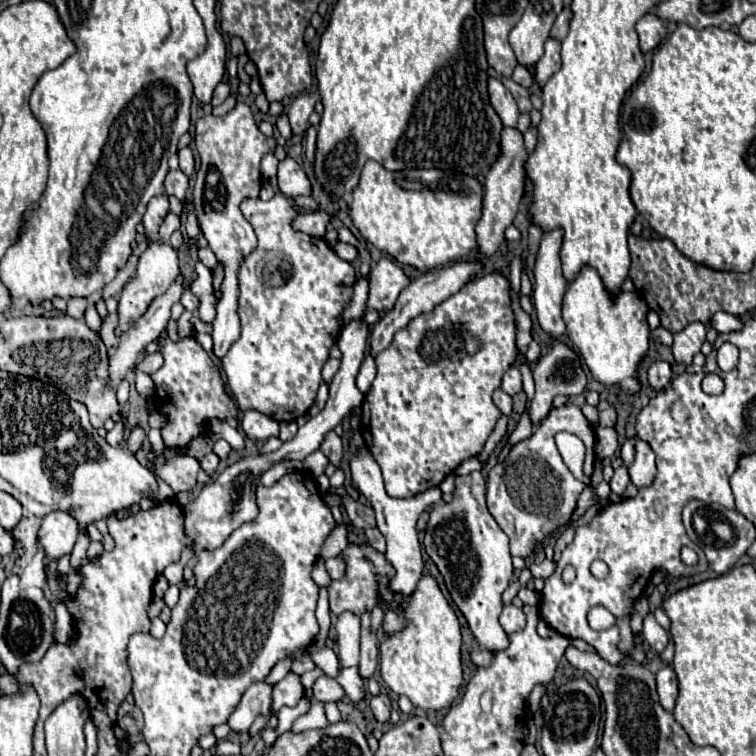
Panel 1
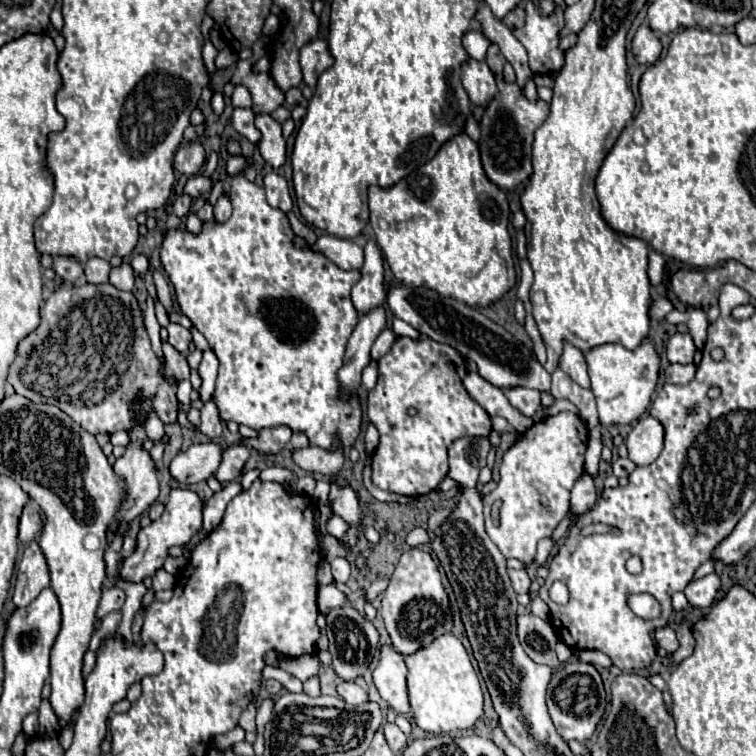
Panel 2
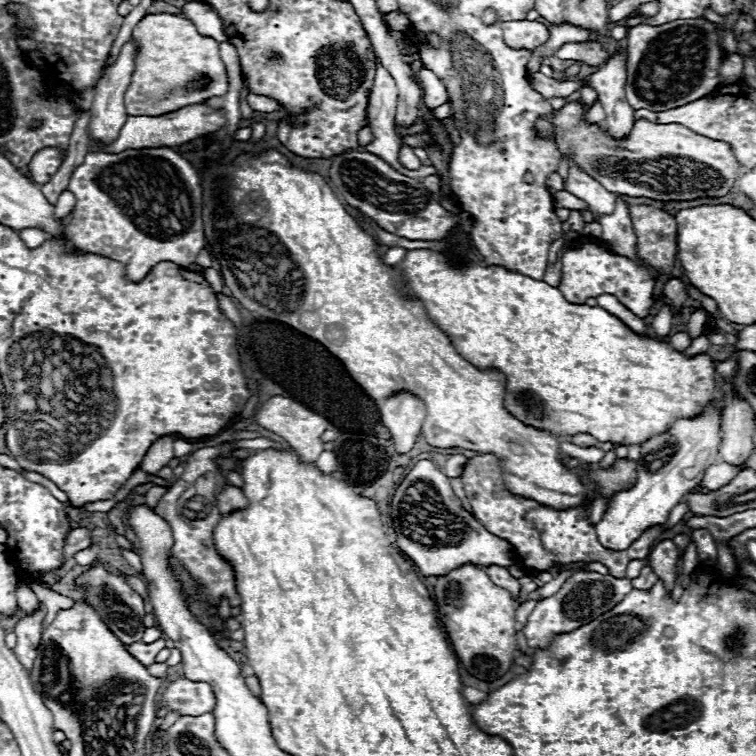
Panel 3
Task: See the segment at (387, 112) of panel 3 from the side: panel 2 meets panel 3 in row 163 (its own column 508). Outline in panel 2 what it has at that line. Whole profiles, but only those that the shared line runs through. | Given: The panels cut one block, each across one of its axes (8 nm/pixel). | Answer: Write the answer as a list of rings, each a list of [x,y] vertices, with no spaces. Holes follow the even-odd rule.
[[[504,388],[506,398],[514,408],[518,408],[524,416],[534,416],[534,412],[540,408],[540,392],[534,388]]]

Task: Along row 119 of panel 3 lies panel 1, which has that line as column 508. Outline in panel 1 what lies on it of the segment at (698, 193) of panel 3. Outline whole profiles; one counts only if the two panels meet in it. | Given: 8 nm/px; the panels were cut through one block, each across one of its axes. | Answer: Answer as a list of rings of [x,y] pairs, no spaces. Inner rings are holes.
[[[480,472],[456,476],[454,500],[448,504],[450,512],[430,512],[424,546],[442,572],[446,588],[468,620],[478,644],[486,650],[500,652],[508,646],[508,636],[502,630],[498,616],[502,612],[502,592],[510,584],[514,568],[508,552],[508,536],[488,512],[484,496],[486,482]]]

